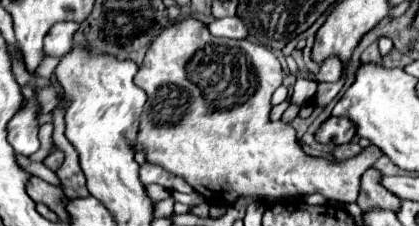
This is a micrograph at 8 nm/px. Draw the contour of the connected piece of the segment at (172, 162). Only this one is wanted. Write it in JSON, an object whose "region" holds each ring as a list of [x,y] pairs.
{"region":[[[188,17],[180,23],[174,23],[170,27],[166,27],[148,47],[146,51],[146,57],[144,57],[144,63],[140,65],[140,71],[138,71],[138,79],[136,79],[138,87],[142,87],[148,95],[148,101],[144,105],[144,111],[140,115],[140,129],[138,129],[138,139],[136,139],[136,145],[134,145],[134,151],[136,153],[144,153],[146,155],[146,161],[152,163],[152,165],[160,165],[164,171],[176,175],[176,177],[182,177],[196,193],[200,193],[206,203],[210,205],[216,205],[220,203],[220,207],[230,207],[234,205],[240,197],[252,197],[252,199],[268,199],[268,197],[290,197],[290,195],[310,195],[310,193],[320,193],[324,195],[326,199],[336,199],[340,203],[352,203],[356,201],[358,197],[358,191],[360,191],[360,175],[370,167],[374,165],[384,153],[370,145],[366,147],[362,153],[358,153],[356,157],[350,157],[350,159],[344,159],[344,161],[330,161],[330,159],[324,159],[324,157],[312,157],[312,155],[306,155],[302,151],[302,147],[298,145],[298,139],[296,139],[296,133],[292,127],[284,125],[284,123],[276,123],[270,119],[270,109],[272,109],[272,93],[282,85],[282,67],[280,67],[280,61],[276,59],[276,55],[264,47],[264,45],[256,45],[248,39],[222,39],[222,37],[214,37],[208,33],[206,25],[200,23],[198,19],[194,17]]]}

